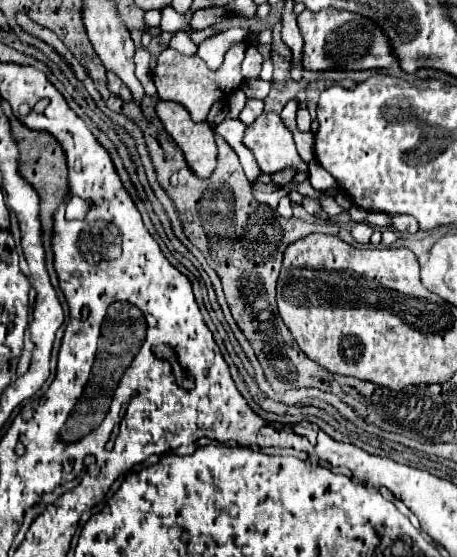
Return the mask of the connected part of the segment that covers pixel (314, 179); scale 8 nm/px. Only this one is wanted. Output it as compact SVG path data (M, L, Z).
M309 163L309 181L311 187L317 191L325 191L329 187L335 187L335 181L331 179L331 175L327 175L327 171L323 171L317 163Z

